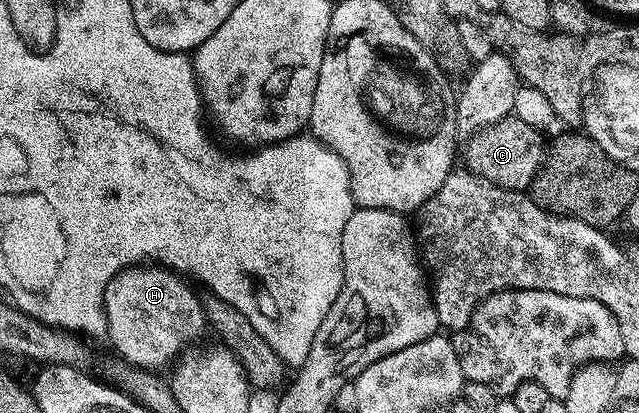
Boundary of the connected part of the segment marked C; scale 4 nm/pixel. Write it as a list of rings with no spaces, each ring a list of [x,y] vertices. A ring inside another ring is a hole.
[[[502,115],[498,121],[482,128],[475,128],[470,134],[470,142],[465,142],[465,168],[479,181],[494,185],[498,189],[526,191],[530,180],[541,165],[544,156],[543,134],[515,115]]]

